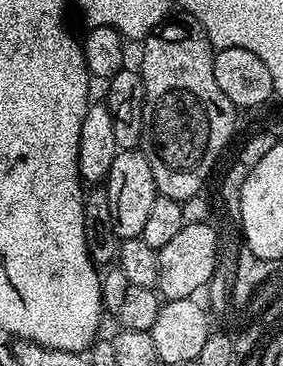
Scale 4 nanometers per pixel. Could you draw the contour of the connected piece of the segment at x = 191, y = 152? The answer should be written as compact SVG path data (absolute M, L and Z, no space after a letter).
M169 16L167 21L163 21L142 41L144 50L140 78L146 87L142 148L150 163L150 171L154 171L157 194L182 202L205 188L203 185L207 183L216 160L223 155L224 148L236 129L238 110L230 103L230 99L226 99L225 93L218 88L218 82L214 79L214 47L206 31L196 22L196 18L176 16Z

